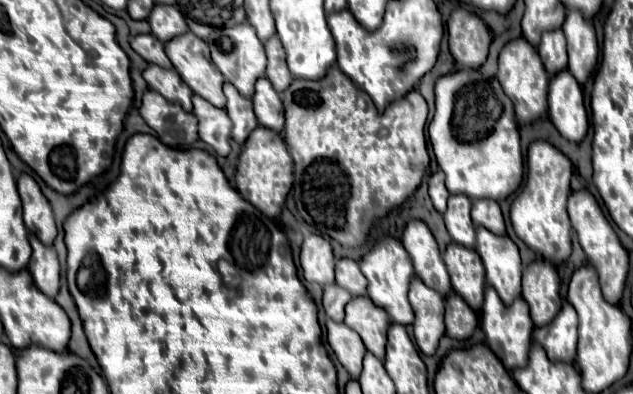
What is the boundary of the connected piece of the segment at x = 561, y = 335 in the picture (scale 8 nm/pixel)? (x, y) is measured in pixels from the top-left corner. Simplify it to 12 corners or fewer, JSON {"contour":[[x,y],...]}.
{"contour":[[565,301],[535,329],[553,361],[575,361],[577,311]]}

